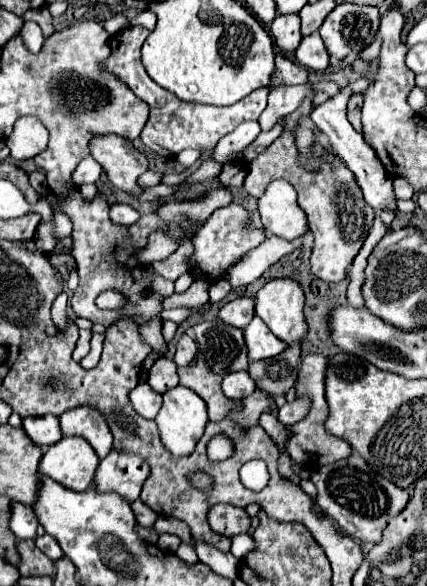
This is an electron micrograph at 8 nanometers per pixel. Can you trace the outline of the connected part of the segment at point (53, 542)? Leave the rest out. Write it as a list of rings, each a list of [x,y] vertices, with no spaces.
[[[43,535],[43,537],[37,537],[37,547],[41,545],[41,543],[47,543],[49,547],[49,551],[45,553],[45,555],[49,555],[49,559],[53,559],[53,561],[57,561],[57,559],[61,559],[63,557],[63,551],[61,551],[61,547],[59,547],[59,543],[57,543],[57,539],[53,539],[51,535]]]

